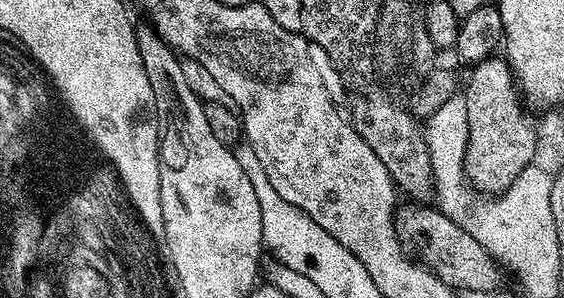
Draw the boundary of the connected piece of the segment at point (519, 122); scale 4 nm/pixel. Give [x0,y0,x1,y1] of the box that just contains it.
[463,57,536,196]

